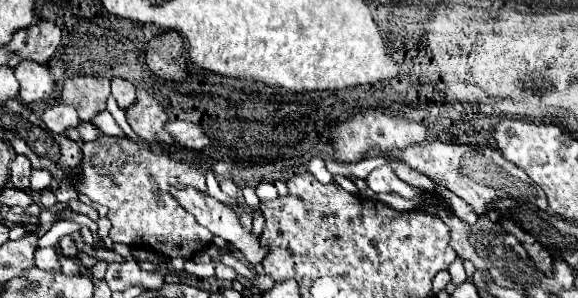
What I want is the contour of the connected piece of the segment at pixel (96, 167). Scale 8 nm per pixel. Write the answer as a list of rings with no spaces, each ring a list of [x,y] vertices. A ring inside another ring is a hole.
[[[100,134],[92,142],[84,142],[82,156],[82,178],[76,182],[76,188],[92,202],[108,208],[108,220],[112,222],[110,238],[114,242],[144,246],[164,256],[186,258],[196,256],[210,244],[212,232],[200,226],[192,214],[184,212],[184,208],[180,208],[180,204],[168,196],[170,186],[194,186],[198,190],[206,190],[204,172],[166,154],[154,154],[148,148],[140,148],[128,138],[114,138],[106,134]],[[150,176],[156,180],[160,196],[152,194]]]

